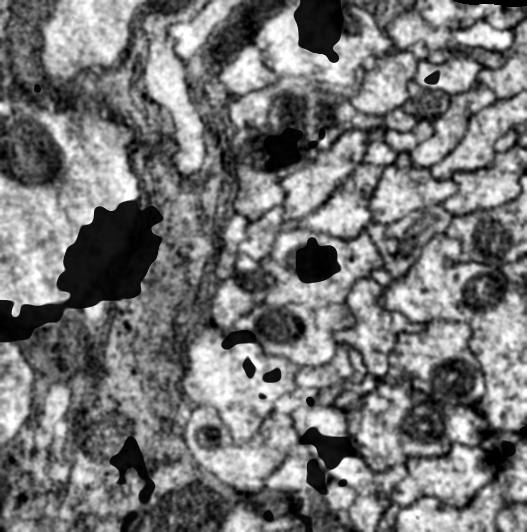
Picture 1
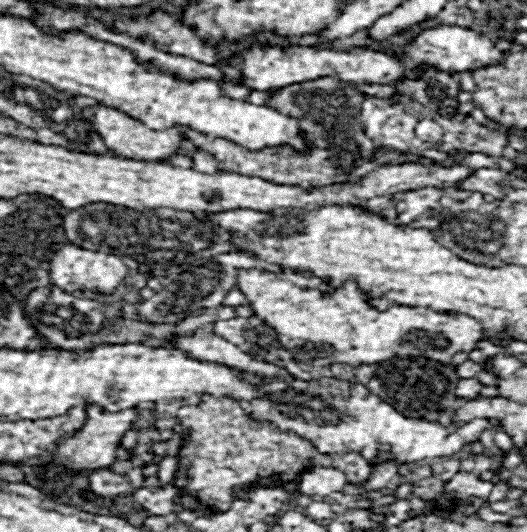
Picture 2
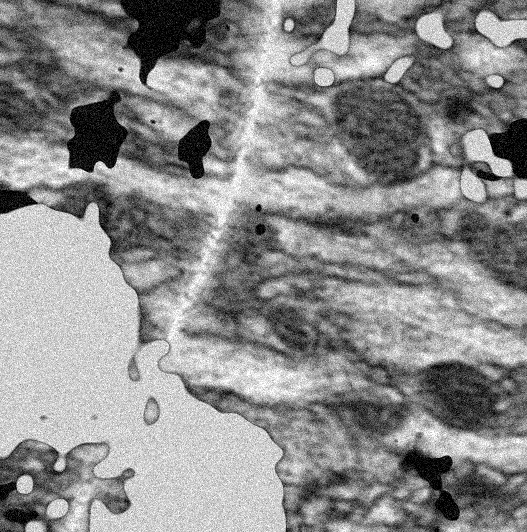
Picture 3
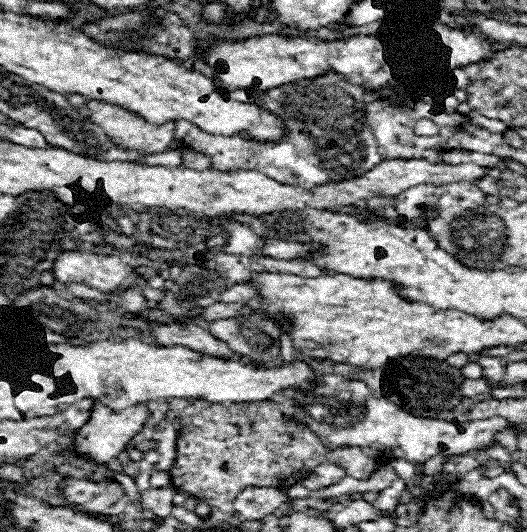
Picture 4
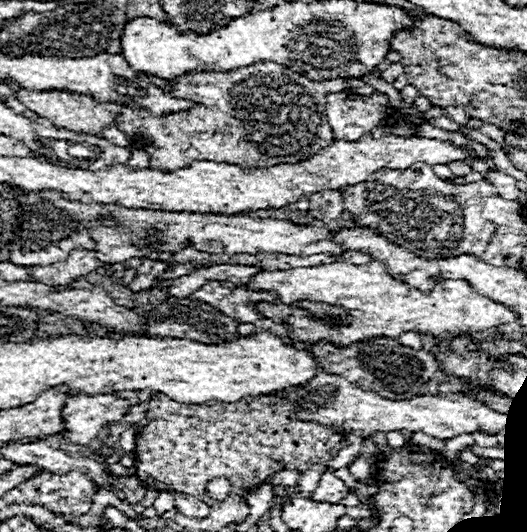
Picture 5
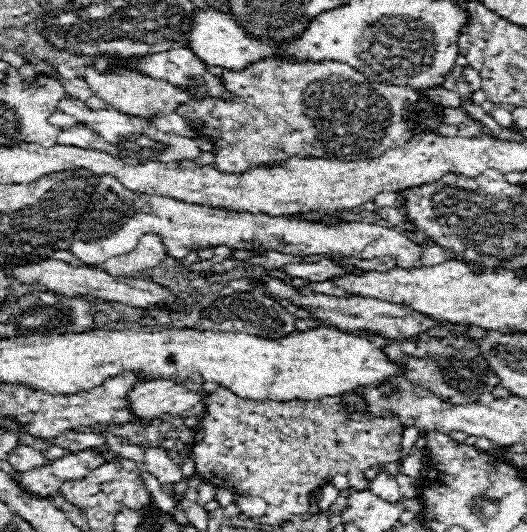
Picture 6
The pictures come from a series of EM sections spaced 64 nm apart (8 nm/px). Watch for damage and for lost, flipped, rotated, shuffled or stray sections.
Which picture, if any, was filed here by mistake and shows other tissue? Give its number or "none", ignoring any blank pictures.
1

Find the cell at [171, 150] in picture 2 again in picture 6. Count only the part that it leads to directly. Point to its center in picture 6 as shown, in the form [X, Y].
[139, 96]

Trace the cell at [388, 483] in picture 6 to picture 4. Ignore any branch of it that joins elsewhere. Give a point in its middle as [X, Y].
[359, 511]

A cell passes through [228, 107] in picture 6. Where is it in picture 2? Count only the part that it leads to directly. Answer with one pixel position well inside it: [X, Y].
[339, 152]

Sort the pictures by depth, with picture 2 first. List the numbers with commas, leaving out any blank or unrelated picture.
2, 4, 3, 5, 6

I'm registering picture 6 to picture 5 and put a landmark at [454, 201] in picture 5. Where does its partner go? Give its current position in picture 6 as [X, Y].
[521, 207]

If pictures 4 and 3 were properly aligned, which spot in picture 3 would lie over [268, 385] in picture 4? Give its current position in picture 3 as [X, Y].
[302, 384]

